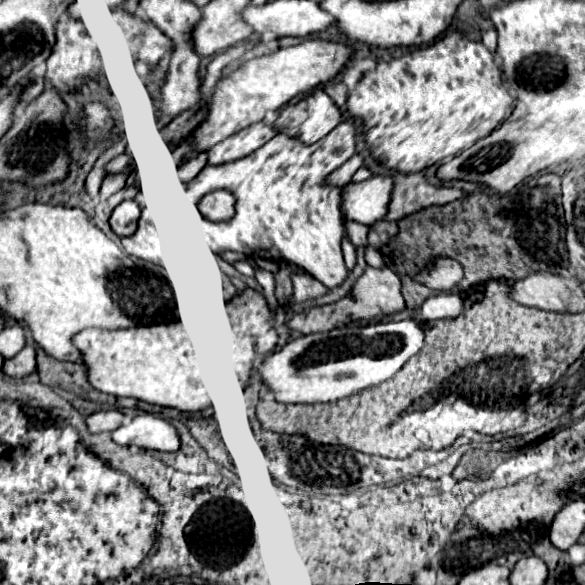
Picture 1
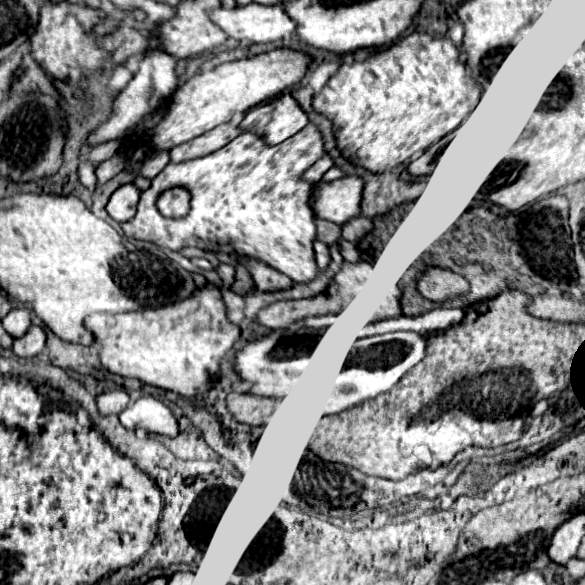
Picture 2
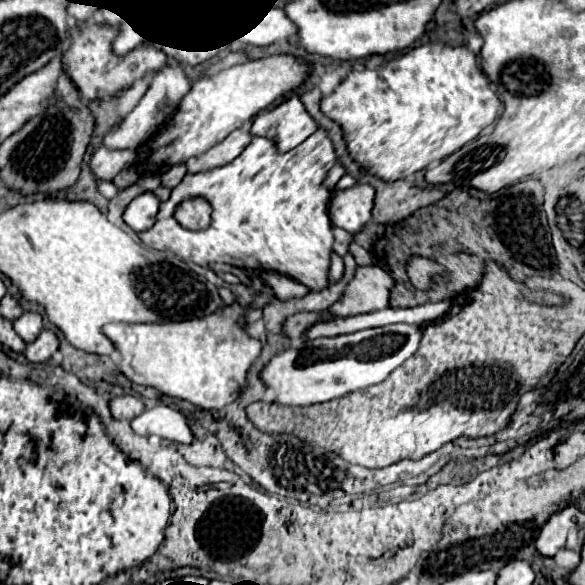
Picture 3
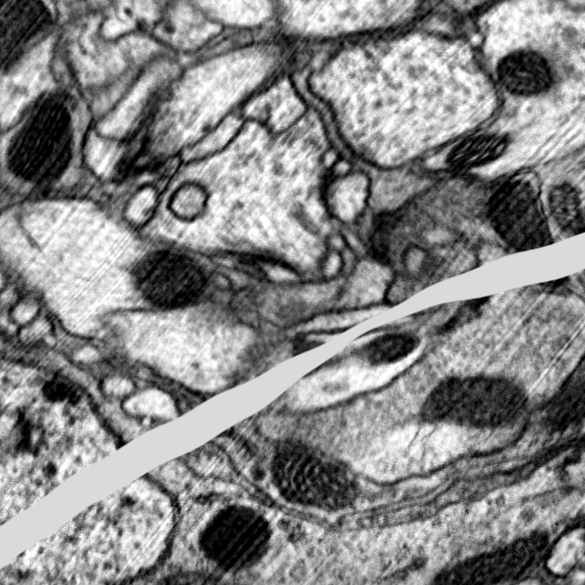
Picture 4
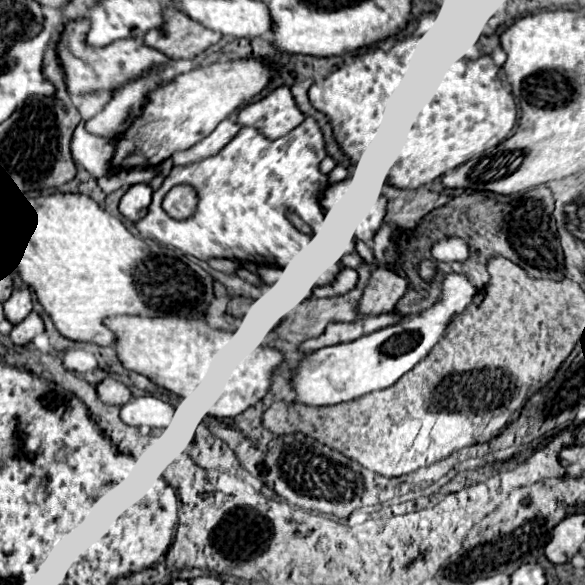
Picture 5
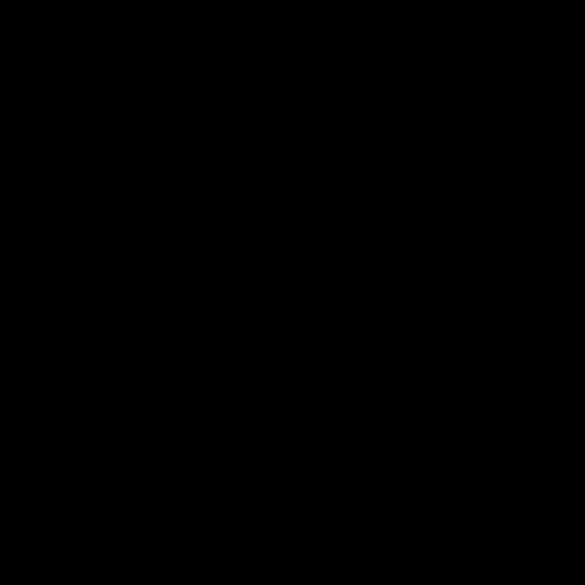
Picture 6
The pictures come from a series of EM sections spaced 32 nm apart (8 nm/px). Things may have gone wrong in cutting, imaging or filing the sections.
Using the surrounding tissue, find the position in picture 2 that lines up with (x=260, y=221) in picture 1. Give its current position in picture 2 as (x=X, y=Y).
(x=214, y=216)

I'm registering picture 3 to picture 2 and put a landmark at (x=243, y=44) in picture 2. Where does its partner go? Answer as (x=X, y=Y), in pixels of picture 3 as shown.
(x=247, y=47)

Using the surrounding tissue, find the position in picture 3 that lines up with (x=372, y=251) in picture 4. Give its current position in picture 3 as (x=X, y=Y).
(x=375, y=258)

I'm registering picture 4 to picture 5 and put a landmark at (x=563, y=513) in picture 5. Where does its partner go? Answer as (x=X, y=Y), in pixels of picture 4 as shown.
(x=565, y=527)

